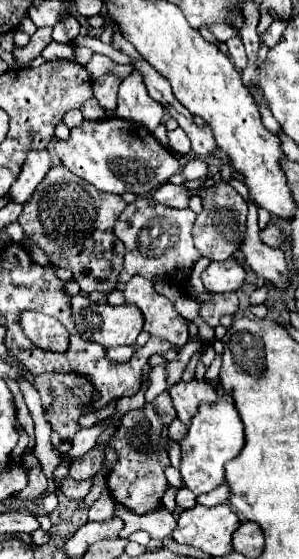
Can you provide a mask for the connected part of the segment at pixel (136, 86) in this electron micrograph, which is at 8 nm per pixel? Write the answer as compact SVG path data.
M132 71L122 79L118 89L116 117L142 123L152 131L162 121L162 105L148 95L140 71Z

